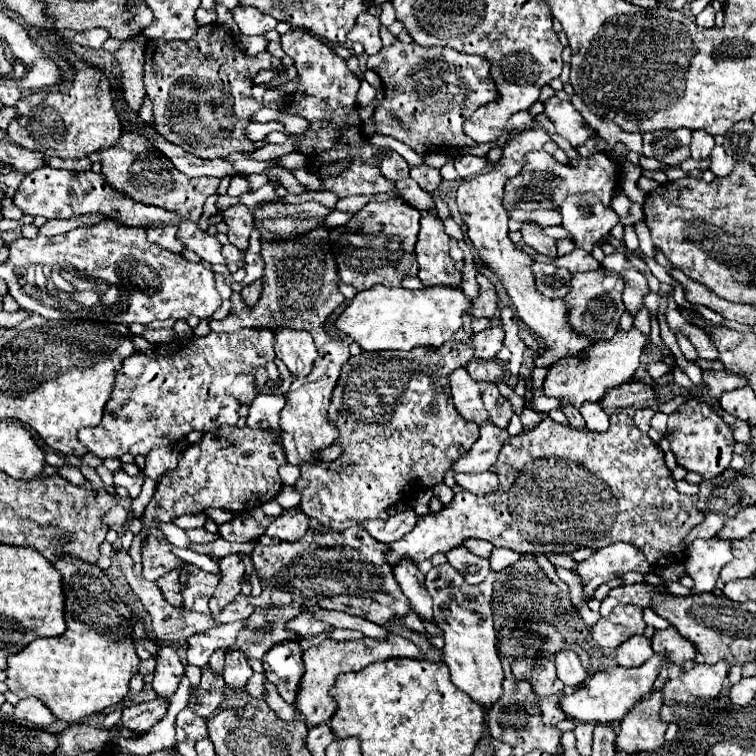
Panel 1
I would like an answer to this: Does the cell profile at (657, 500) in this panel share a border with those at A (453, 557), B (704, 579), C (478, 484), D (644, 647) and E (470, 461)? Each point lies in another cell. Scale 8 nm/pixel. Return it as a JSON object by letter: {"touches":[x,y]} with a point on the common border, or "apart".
{"A":{"touches":[453,547]},"B":{"touches":[685,555]},"C":{"touches":[487,493]},"D":"apart","E":{"touches":[497,454]}}

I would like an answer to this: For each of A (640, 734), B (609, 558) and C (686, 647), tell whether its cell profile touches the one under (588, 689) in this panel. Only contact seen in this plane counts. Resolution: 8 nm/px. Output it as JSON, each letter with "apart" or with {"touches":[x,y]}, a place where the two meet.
{"A":{"touches":[629,709]},"B":"apart","C":{"touches":[664,656]}}

